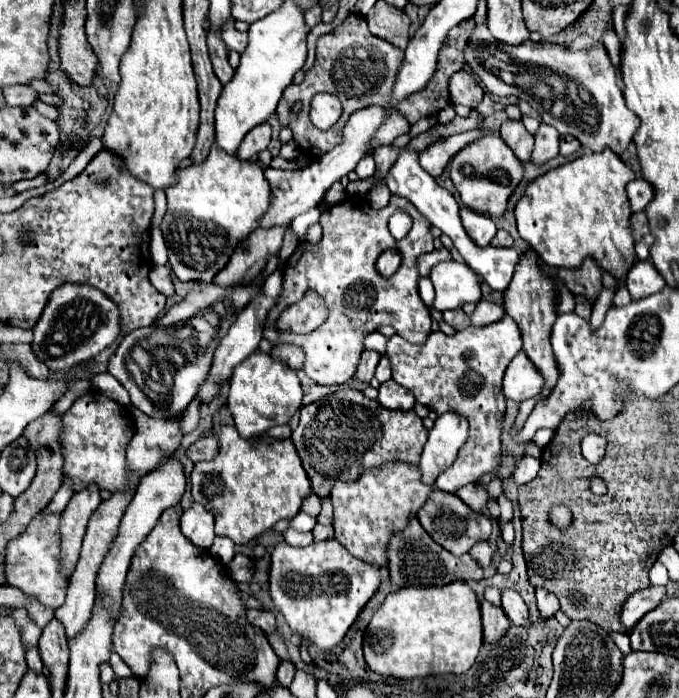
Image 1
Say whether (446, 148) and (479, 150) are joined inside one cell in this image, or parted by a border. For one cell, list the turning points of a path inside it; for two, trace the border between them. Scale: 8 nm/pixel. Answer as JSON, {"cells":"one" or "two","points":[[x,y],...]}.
{"cells":"two","points":[[450,164],[454,155],[464,149],[466,145],[474,143],[474,141],[484,138],[486,135],[499,134]]}

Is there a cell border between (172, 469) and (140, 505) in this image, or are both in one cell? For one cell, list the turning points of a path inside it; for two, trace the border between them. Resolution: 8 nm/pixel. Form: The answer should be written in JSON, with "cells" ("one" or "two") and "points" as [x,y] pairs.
{"cells":"one","points":[[157,483]]}

